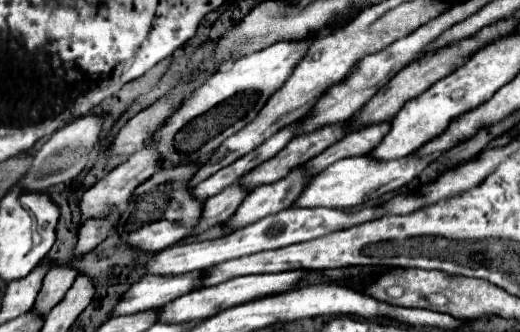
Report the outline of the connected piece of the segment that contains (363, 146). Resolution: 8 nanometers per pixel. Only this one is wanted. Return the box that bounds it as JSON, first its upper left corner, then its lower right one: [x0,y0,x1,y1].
[308,121,390,173]

